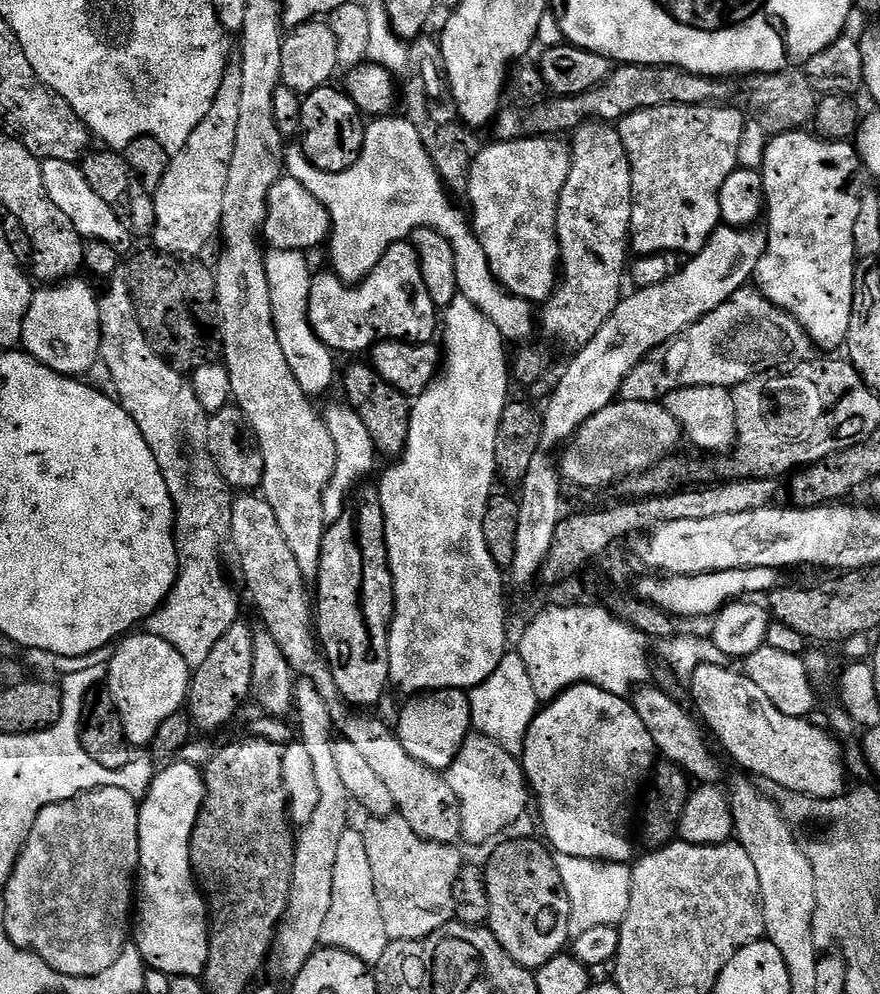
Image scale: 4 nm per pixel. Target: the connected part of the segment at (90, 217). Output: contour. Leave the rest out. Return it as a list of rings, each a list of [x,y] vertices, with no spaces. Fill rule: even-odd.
[[[70,160],[43,161],[42,180],[54,206],[58,206],[58,210],[62,210],[62,214],[74,222],[74,230],[78,230],[81,236],[88,240],[101,240],[118,250],[124,250],[128,243],[133,243],[134,237],[120,221],[120,215],[100,197],[94,186],[90,186],[79,163]]]

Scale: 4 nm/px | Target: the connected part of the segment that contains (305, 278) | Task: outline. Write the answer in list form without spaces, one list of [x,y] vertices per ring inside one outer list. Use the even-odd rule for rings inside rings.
[[[277,252],[267,253],[264,265],[266,266],[266,282],[270,282],[270,302],[274,310],[274,326],[278,330],[278,342],[282,342],[282,350],[286,350],[286,358],[294,370],[294,378],[298,378],[298,386],[310,398],[317,398],[332,384],[332,379],[337,379],[336,360],[332,349],[326,347],[314,334],[314,330],[308,321],[308,299],[310,298],[310,286],[312,285],[313,269],[308,269],[309,257],[302,252]]]

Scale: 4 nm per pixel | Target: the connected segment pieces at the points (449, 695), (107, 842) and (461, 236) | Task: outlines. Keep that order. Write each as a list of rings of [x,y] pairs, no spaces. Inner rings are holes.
[[[440,688],[437,692],[413,695],[409,700],[412,701],[400,712],[400,721],[394,724],[396,737],[406,746],[406,754],[436,772],[444,772],[454,762],[458,750],[462,750],[464,737],[470,732],[465,689]]]
[[[95,788],[92,792],[79,792],[74,798],[63,800],[57,804],[46,806],[34,818],[34,824],[22,850],[16,859],[14,870],[8,879],[6,894],[2,897],[4,916],[2,922],[6,926],[6,934],[14,946],[33,952],[42,962],[46,962],[56,972],[67,976],[97,976],[102,970],[114,966],[118,954],[130,940],[130,913],[134,908],[134,889],[138,884],[138,869],[140,866],[140,804],[126,790],[121,788]]]
[[[393,114],[391,116],[381,116],[373,119],[371,123],[365,127],[364,130],[364,145],[360,151],[358,162],[354,162],[354,166],[350,166],[344,172],[323,172],[315,168],[299,147],[289,147],[286,152],[286,172],[287,175],[293,176],[298,182],[302,182],[302,186],[306,186],[306,190],[310,190],[310,194],[314,194],[314,198],[318,198],[318,202],[322,202],[322,206],[326,206],[326,210],[332,219],[332,234],[327,241],[326,249],[332,255],[332,264],[330,264],[331,271],[335,272],[345,284],[359,284],[361,280],[367,278],[374,270],[374,266],[378,266],[378,262],[382,258],[382,254],[386,254],[386,250],[391,244],[398,244],[407,241],[414,230],[419,228],[429,228],[438,234],[442,234],[442,238],[446,238],[446,242],[450,242],[450,250],[454,250],[454,266],[458,270],[458,290],[461,296],[470,298],[470,302],[474,302],[474,306],[478,306],[478,310],[482,310],[482,314],[486,314],[486,318],[490,318],[490,322],[494,322],[494,326],[498,326],[498,330],[503,334],[505,341],[512,342],[514,339],[524,340],[532,332],[532,308],[534,308],[533,301],[523,300],[512,293],[507,292],[502,285],[494,278],[494,274],[490,270],[490,262],[486,258],[486,252],[482,250],[480,240],[477,238],[475,231],[470,223],[469,217],[460,208],[455,208],[452,205],[453,197],[449,195],[444,187],[443,179],[437,169],[436,162],[426,150],[426,146],[422,146],[422,138],[418,134],[418,130],[414,130],[414,126],[403,115]]]

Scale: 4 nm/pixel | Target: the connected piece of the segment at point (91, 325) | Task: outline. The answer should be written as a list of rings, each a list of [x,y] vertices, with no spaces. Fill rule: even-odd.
[[[69,278],[33,291],[30,310],[22,322],[22,348],[50,370],[84,378],[100,360],[100,302],[81,278]]]

